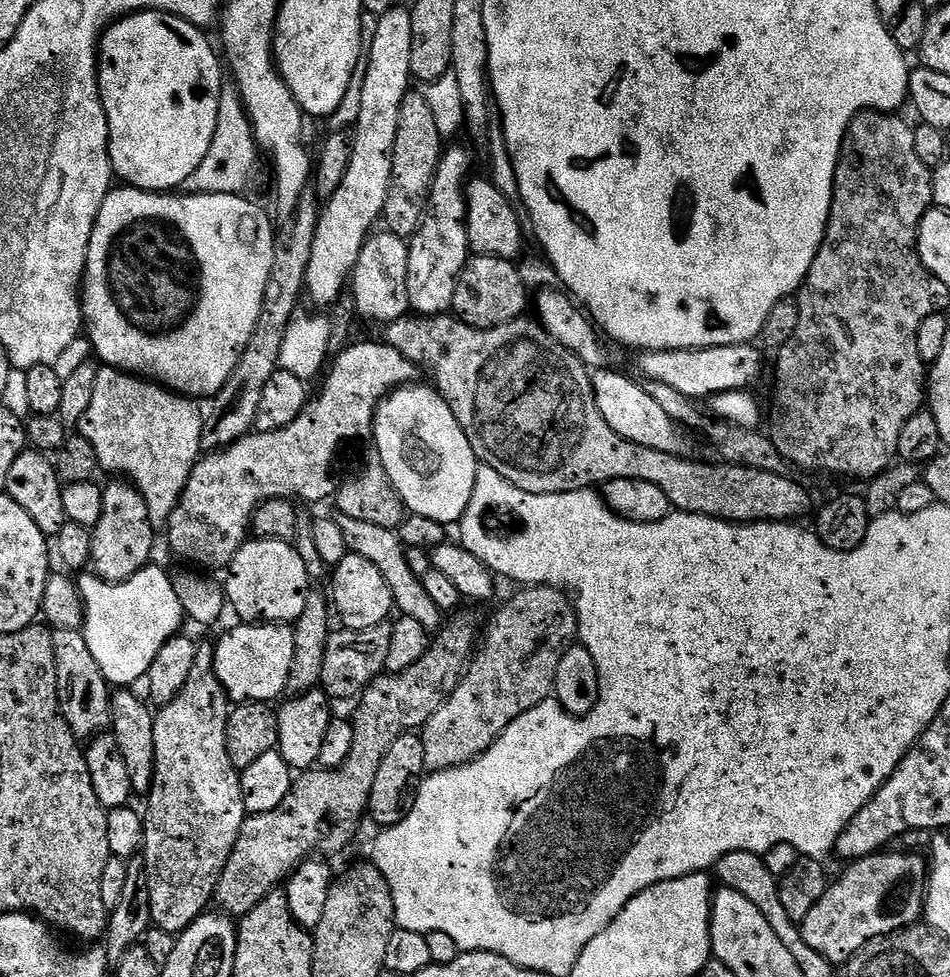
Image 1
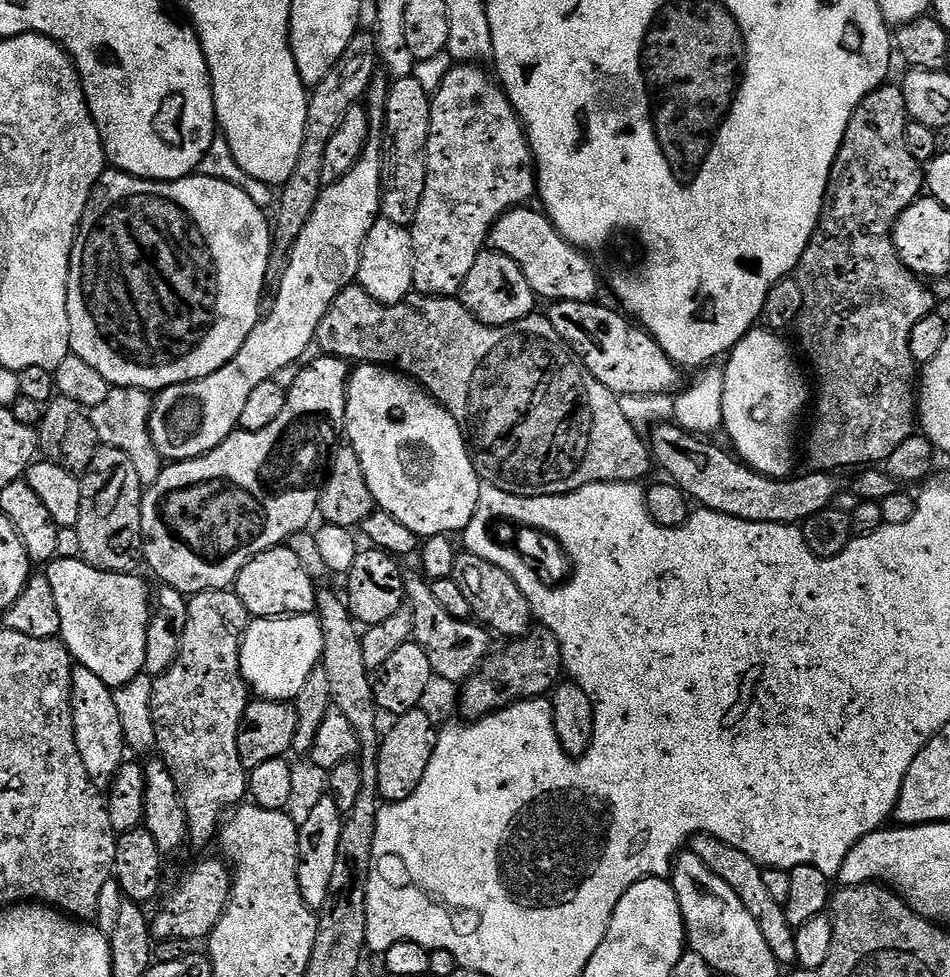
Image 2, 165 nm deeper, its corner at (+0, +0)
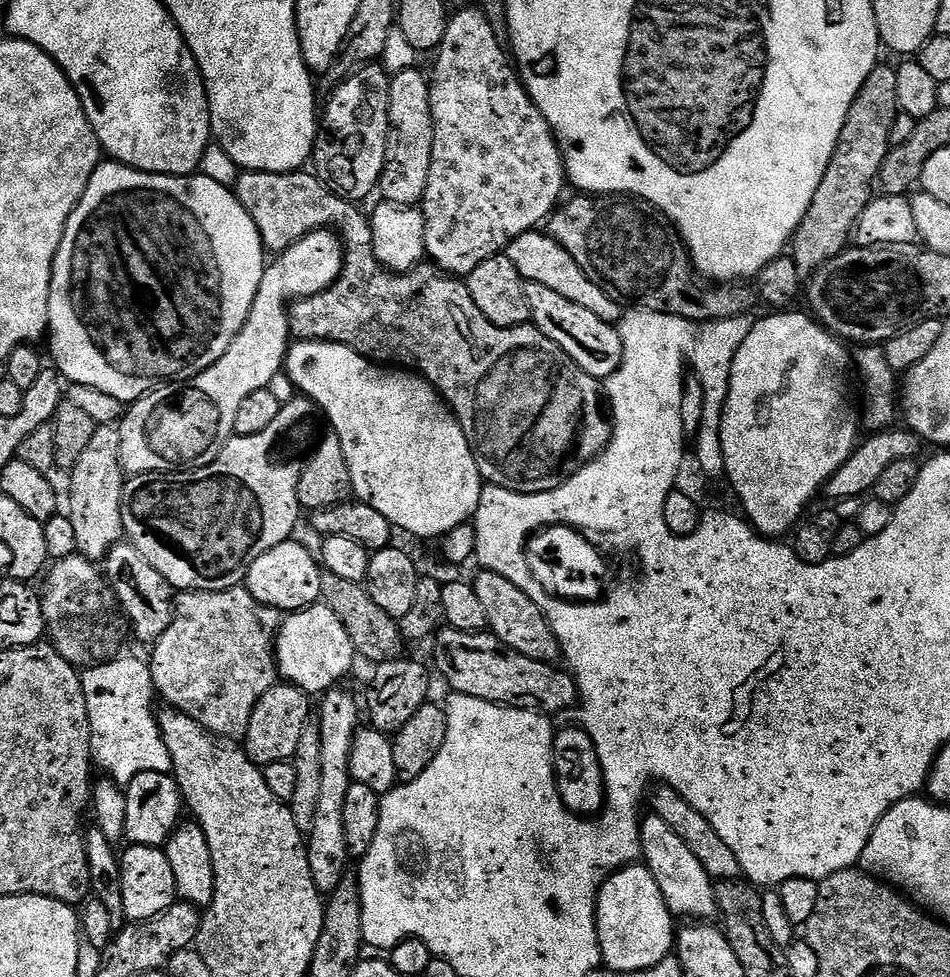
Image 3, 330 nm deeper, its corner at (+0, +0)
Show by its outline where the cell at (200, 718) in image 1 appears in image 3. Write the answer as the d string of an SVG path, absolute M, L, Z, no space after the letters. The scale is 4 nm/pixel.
M247 587L227 588L226 590L218 590L217 592L180 592L175 597L174 607L172 609L172 621L166 630L166 634L162 634L162 638L158 638L155 644L151 645L150 665L153 674L153 686L158 693L159 699L165 705L171 706L179 710L182 714L186 714L190 718L197 720L207 732L212 733L217 738L232 738L228 736L236 736L242 738L246 734L246 730L250 726L250 714L254 714L254 706L258 706L258 702L262 698L262 694L266 694L266 690L270 690L278 683L278 669L276 667L276 635L280 632L282 623L282 614L277 608L266 606L262 602L258 602L258 598L254 598L254 594L250 594Z

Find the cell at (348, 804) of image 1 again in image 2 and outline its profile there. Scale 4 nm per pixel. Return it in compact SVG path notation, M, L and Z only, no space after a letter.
M223 859L220 860L202 861L193 872L181 878L180 885L168 897L163 897L164 905L157 910L156 916L154 912L150 920L153 941L207 941L214 926L218 926L224 907L228 904L228 897L232 894L233 869Z

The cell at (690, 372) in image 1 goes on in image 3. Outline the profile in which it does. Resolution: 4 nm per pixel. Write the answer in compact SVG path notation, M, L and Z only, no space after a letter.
M526 283L526 298L532 311L531 323L542 330L542 334L546 334L550 342L566 350L572 361L586 370L586 374L604 382L624 365L624 343L617 325L602 322L602 318L598 318L594 310L586 310L586 306L578 306L578 302L562 298L562 294L557 294L547 286Z

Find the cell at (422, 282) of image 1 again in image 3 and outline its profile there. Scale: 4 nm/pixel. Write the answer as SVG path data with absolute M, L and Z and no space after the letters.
M479 7L464 8L453 15L446 26L446 38L440 43L435 53L436 65L430 71L430 102L432 103L432 117L434 118L434 154L430 162L430 182L426 182L426 194L422 201L422 211L426 222L426 256L431 263L440 269L441 273L453 278L467 278L475 268L486 258L499 256L507 249L514 238L522 234L539 229L556 211L565 195L566 173L564 170L564 153L556 142L556 133L546 122L542 110L528 96L524 89L524 81L518 75L518 69L510 55L509 49L500 45L501 33L486 18L486 14Z

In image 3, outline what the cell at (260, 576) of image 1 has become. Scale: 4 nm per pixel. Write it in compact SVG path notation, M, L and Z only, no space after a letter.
M290 538L274 550L266 550L262 558L254 561L250 566L246 587L258 602L262 602L271 608L277 608L281 614L301 612L303 608L311 608L320 600L322 590L322 565L312 552L304 544L299 544L296 538Z

